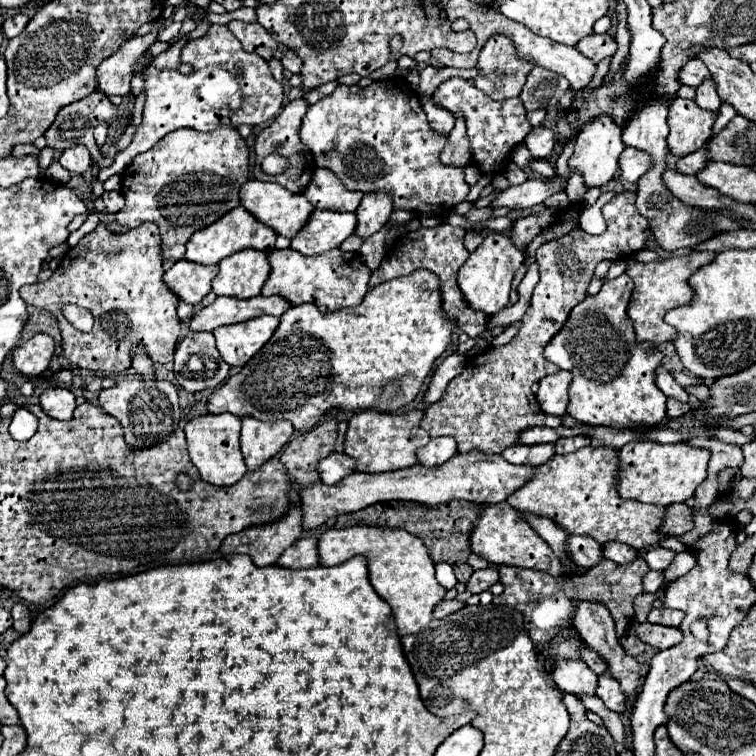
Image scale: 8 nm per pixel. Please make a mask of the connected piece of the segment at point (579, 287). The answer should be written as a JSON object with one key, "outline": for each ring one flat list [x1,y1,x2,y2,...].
{"outline":[[625,191,615,195,603,205,603,215,607,221,607,231,593,237,581,229,549,241,537,249,537,263,541,279,533,289,531,303,525,317,521,319,521,329,517,337,503,347,487,347,485,353,467,359,461,375,451,379,447,393,439,403,425,409,421,427,431,437,449,435,457,441,457,451,467,453,479,449,485,455,501,453,505,447,519,443,519,433,529,427,545,425,545,413,539,409,531,385,545,375,561,371,557,365,543,357,543,349,559,327,565,325,567,313,587,297,587,285,591,283,593,271,601,261,619,261,629,253,643,249,649,225,647,219,635,207,635,193]]}

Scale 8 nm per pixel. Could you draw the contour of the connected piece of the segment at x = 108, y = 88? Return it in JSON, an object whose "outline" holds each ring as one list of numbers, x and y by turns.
{"outline":[[155,35,127,39,109,59,105,59,97,69,97,89,109,95,129,95,131,91,131,67,133,63,155,43]]}

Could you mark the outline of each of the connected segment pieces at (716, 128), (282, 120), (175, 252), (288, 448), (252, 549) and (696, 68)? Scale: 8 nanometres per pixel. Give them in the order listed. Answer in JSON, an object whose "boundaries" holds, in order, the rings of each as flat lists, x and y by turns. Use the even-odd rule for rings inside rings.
{"boundaries":[[[723,103,721,105,721,113,719,113,719,117,715,119,715,125,713,125,713,135,711,137,715,137,731,119,733,119,733,115,735,115,735,111,733,111,733,107,731,105,727,105,727,103]],[[295,99,291,101,289,105,283,107,283,111,279,113,279,117,269,125,265,127,257,139,255,139,255,167,253,167,253,173,255,173,255,179,259,181,273,181,273,183,279,183,283,185,285,189,289,189,291,193,303,193,307,183,311,181,311,175,315,171,315,161,313,161,313,155,311,151,301,143,299,139,299,129,301,129,301,119,307,111,307,101,305,99],[269,153,279,153,283,155,285,159,289,159,289,169,281,175,265,175,261,171,261,161,269,155]],[[219,127,211,133,199,133,195,129,179,129,171,137,163,137,159,145,153,145,147,153,135,157,135,161,121,175,121,193,125,207,115,213,115,221,127,229,135,229,149,221,159,227,161,233,161,255,163,259,179,261,185,255,187,239,201,227,215,223,227,211,241,205,239,189,249,179,249,151,237,129]],[[329,419,317,425,311,431,299,433,293,441,289,441,281,453,281,463,287,467,287,473,295,481,295,489,307,487,319,481,317,463,333,453,333,445,337,439,337,421]],[[293,503,281,521,271,525,249,527,241,533,229,535,221,543,219,551,223,555,243,553,243,555,249,555,257,567,269,567,269,565,275,565,281,553,287,547,291,547,301,535,303,535,301,509,297,503]],[[691,59,691,61,681,69,679,77,681,77,681,81,683,81,685,85,689,85,689,87,699,87,699,85,701,85,705,79,709,79,711,75,707,73,707,67,703,65,703,61]]]}

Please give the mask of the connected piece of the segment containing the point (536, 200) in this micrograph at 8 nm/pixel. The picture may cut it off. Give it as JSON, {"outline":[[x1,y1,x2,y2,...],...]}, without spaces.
{"outline":[[557,177,555,181,545,179,527,179,523,185,509,187,507,191,499,193,491,207,509,207,509,209,531,209,535,205,541,205,549,195,563,191,563,181]]}

